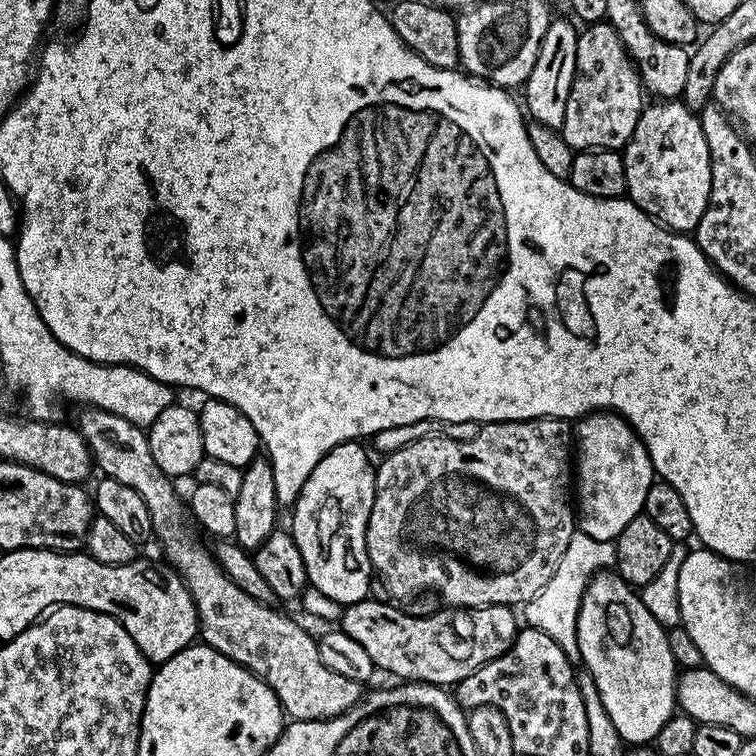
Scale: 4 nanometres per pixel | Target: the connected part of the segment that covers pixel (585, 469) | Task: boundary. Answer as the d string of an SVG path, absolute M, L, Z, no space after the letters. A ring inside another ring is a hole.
M597 410L580 417L574 424L574 484L578 489L578 528L590 538L615 541L630 526L635 516L641 515L646 502L646 490L654 483L652 463L646 446L622 416L611 410Z

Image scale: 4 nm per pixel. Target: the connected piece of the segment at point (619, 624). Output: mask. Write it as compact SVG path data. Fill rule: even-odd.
M602 570L592 577L584 591L578 614L579 659L594 678L599 698L610 715L621 740L630 746L646 746L655 741L663 726L676 712L678 666L670 652L667 631L650 614L640 595L613 571Z

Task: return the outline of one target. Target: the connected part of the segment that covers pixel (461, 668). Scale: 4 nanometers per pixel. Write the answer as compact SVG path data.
M365 598L347 605L341 611L338 621L339 631L345 632L366 654L370 654L373 665L404 682L419 682L437 686L455 686L462 678L474 674L486 662L498 658L516 640L518 616L506 604L488 604L475 609L481 631L473 640L473 649L466 654L466 644L454 640L452 644L438 644L442 640L442 626L434 626L432 615L426 615L426 638L424 634L404 634L403 607L383 604L380 600Z

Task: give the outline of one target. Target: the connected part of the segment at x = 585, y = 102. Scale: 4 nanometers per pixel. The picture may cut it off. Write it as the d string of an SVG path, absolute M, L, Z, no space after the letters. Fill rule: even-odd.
M607 22L587 25L577 35L576 41L578 75L570 86L570 98L566 98L563 138L573 150L623 149L634 134L634 126L638 126L640 113L646 107L646 93L636 73L636 66L622 46L618 34Z

